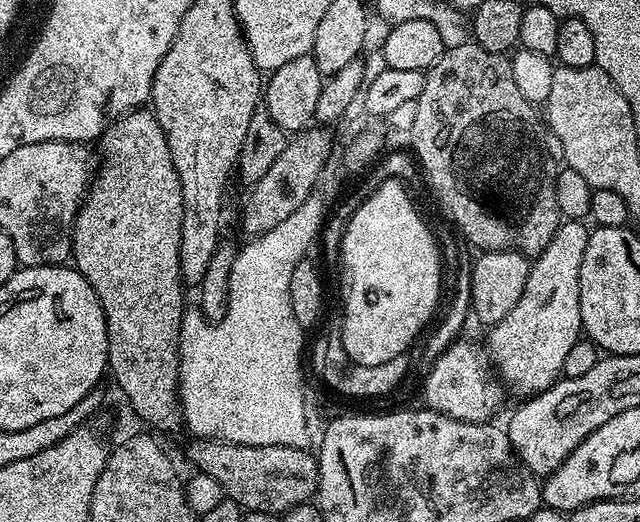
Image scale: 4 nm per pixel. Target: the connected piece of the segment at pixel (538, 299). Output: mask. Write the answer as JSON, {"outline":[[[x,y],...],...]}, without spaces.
{"outline":[[[561,220],[554,239],[531,262],[522,299],[518,299],[514,311],[487,330],[487,360],[496,364],[501,379],[514,392],[521,393],[521,398],[527,399],[556,384],[570,347],[581,340],[580,272],[590,232],[586,226],[584,221]]]}

